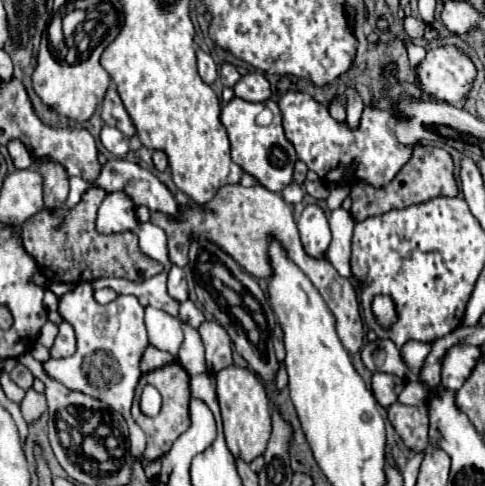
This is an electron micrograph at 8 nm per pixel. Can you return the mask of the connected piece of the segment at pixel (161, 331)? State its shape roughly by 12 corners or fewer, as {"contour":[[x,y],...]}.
{"contour":[[145,307],[149,343],[175,357],[183,343],[179,319]]}

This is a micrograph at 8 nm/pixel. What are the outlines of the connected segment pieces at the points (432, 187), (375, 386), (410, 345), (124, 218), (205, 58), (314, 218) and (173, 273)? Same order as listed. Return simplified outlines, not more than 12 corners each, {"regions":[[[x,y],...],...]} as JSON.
{"regions":[[[413,145],[391,183],[351,187],[355,221],[459,193],[443,147]],[[375,373],[371,389],[387,409],[397,401],[407,381]],[[407,341],[401,357],[419,375],[431,345]],[[123,191],[107,193],[97,211],[99,233],[133,231],[135,205]],[[197,49],[197,69],[205,83],[217,77],[215,61]],[[307,205],[299,215],[301,243],[311,257],[325,255],[331,231],[323,209]],[[171,267],[167,289],[175,301],[187,301],[181,267]]]}

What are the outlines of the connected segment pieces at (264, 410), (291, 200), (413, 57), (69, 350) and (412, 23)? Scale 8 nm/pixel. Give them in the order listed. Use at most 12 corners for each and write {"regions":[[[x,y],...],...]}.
{"regions":[[[251,371],[217,373],[229,451],[251,463],[271,437],[269,401]],[[291,183],[281,191],[289,205],[303,199],[303,187]],[[403,39],[411,71],[417,79],[417,67],[427,51],[409,39]],[[67,321],[49,351],[55,359],[75,353],[75,331]],[[405,17],[405,33],[409,39],[421,39],[425,23]]]}

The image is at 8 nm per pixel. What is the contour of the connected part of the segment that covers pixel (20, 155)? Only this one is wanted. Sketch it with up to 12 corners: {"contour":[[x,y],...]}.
{"contour":[[21,141],[9,143],[17,169],[29,169],[33,157]]}

